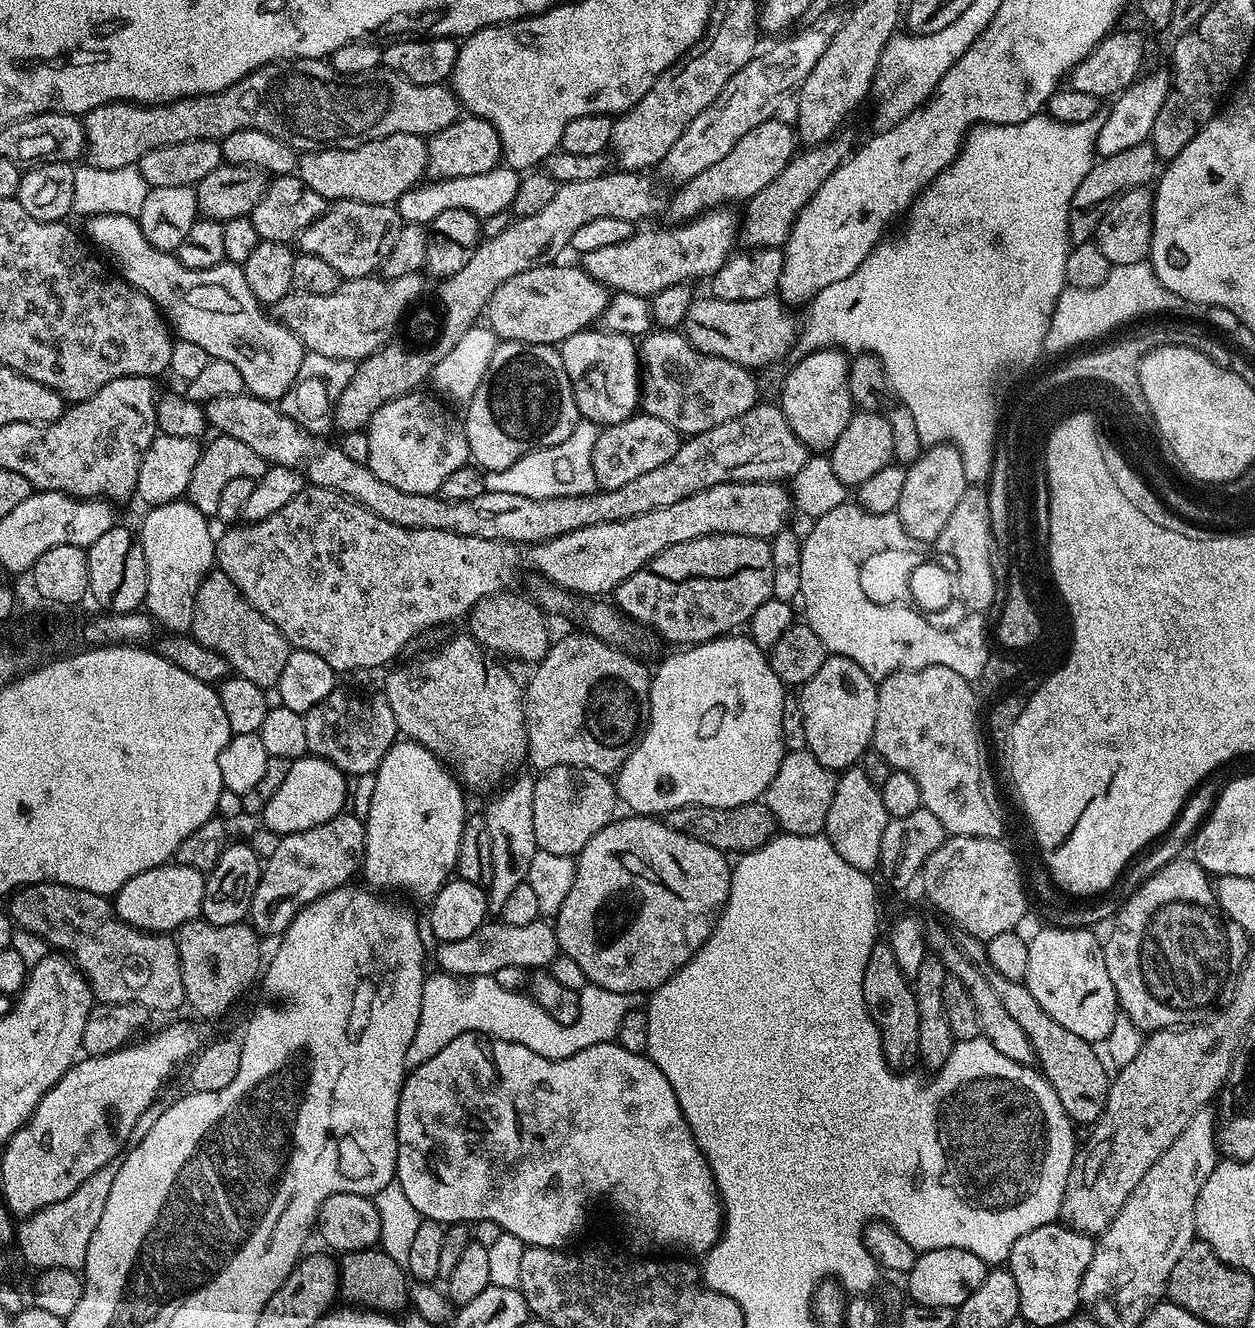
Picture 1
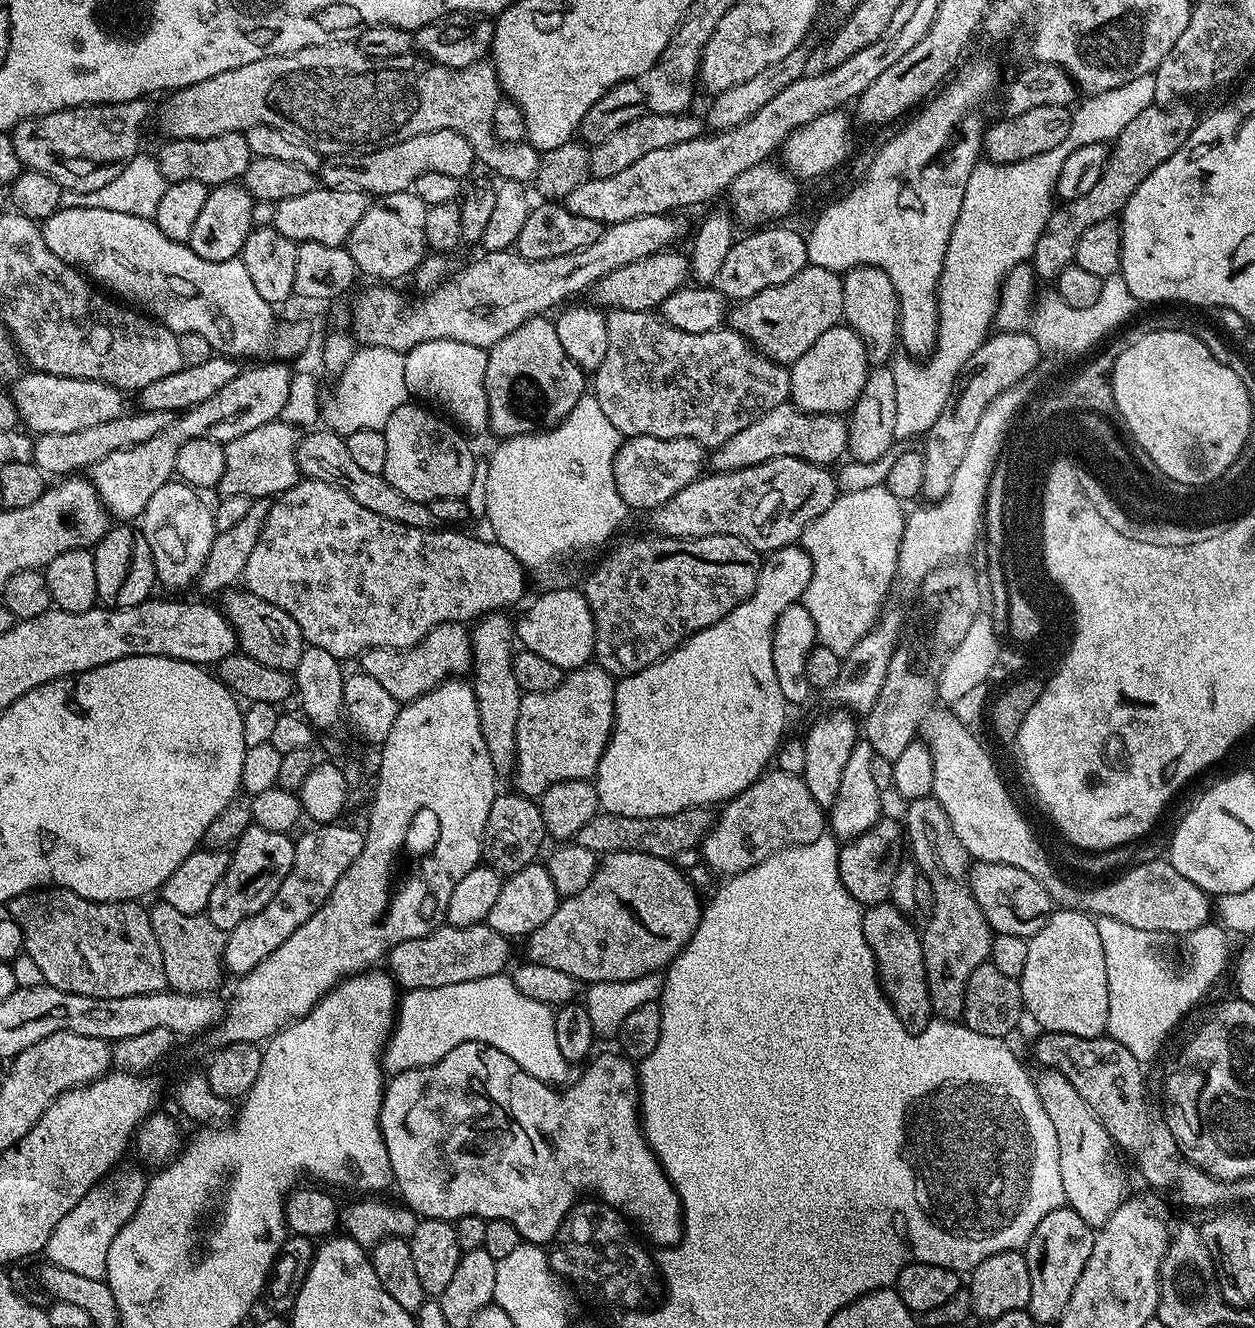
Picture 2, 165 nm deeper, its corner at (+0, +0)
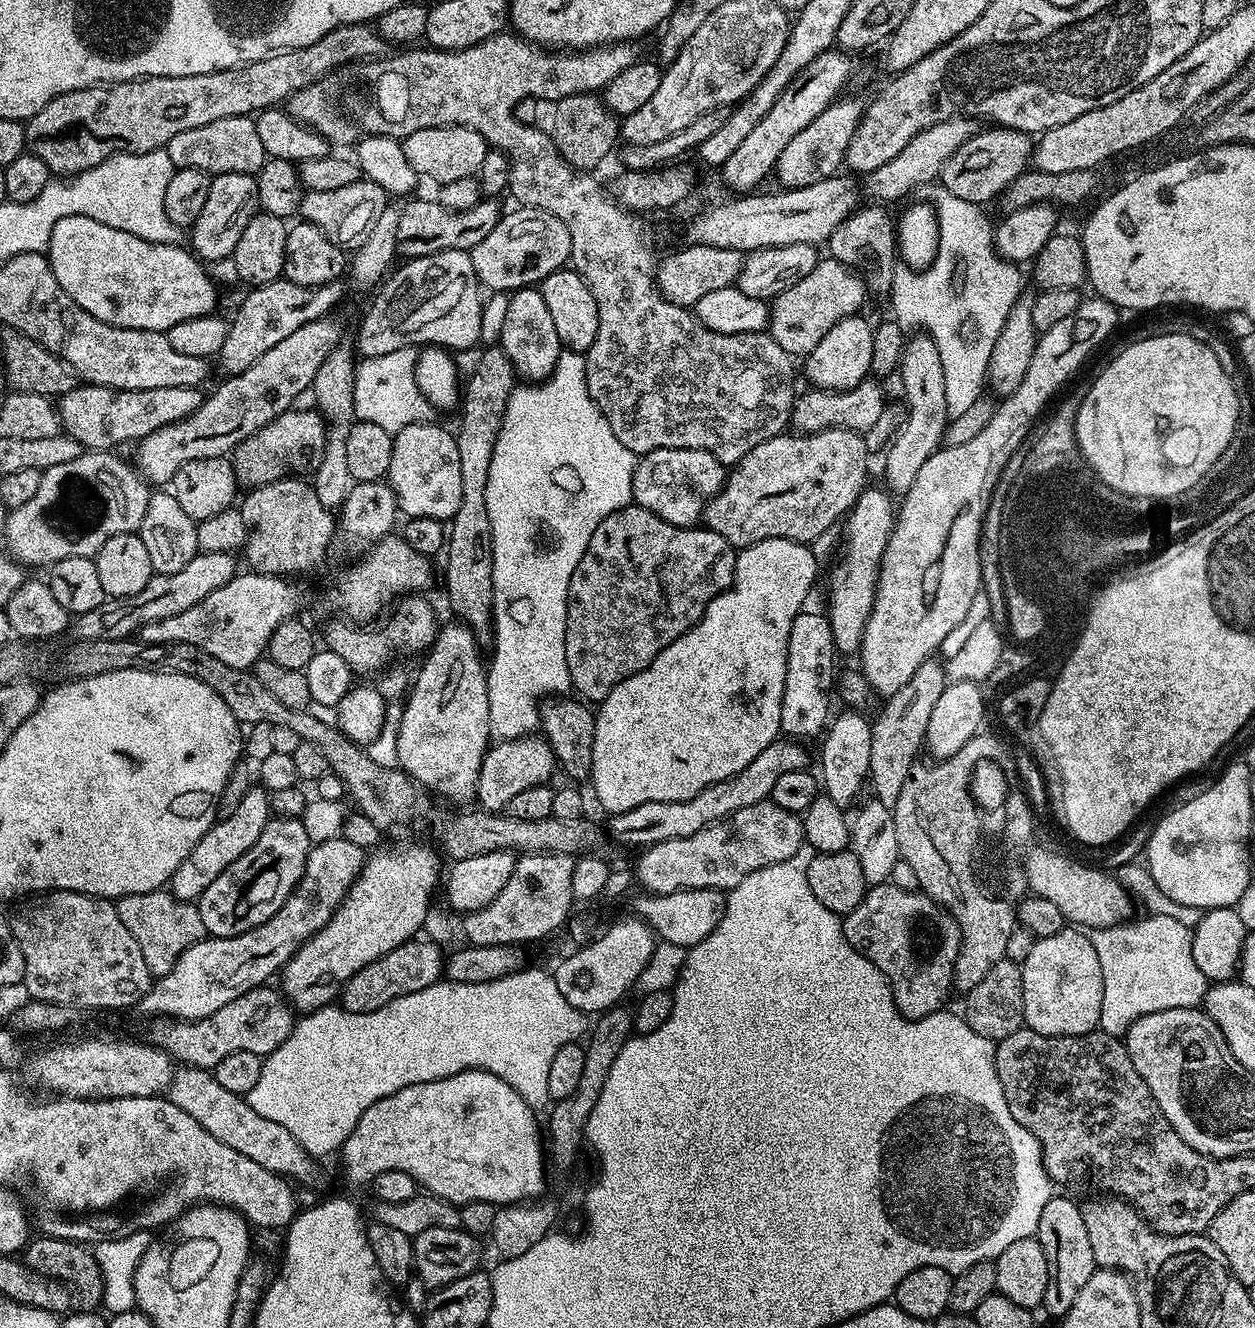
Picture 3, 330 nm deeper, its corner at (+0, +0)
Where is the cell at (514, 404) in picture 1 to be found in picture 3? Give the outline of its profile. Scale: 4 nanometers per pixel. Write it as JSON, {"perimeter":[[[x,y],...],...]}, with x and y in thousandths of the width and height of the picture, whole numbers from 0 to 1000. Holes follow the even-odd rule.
{"perimeter":[[[429,216],[412,217],[406,222],[403,243],[400,245],[398,261],[402,263],[402,266],[411,276],[412,284],[418,287],[435,286],[440,281],[446,269],[448,260],[445,248],[441,248],[441,239],[438,239],[438,233],[436,232],[435,224],[432,224]]]}

